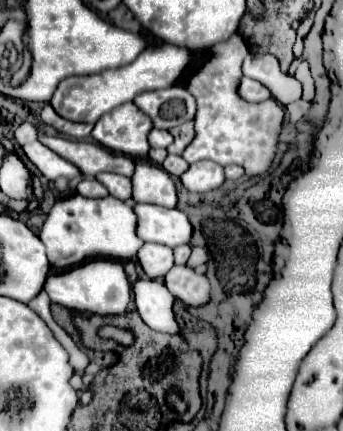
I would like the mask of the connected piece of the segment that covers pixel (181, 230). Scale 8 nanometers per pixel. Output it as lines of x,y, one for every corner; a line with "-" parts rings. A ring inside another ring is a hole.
135,204
133,212
137,214
137,236
143,242
165,240
161,244
169,248
189,244
191,224
181,210
171,210
155,204

